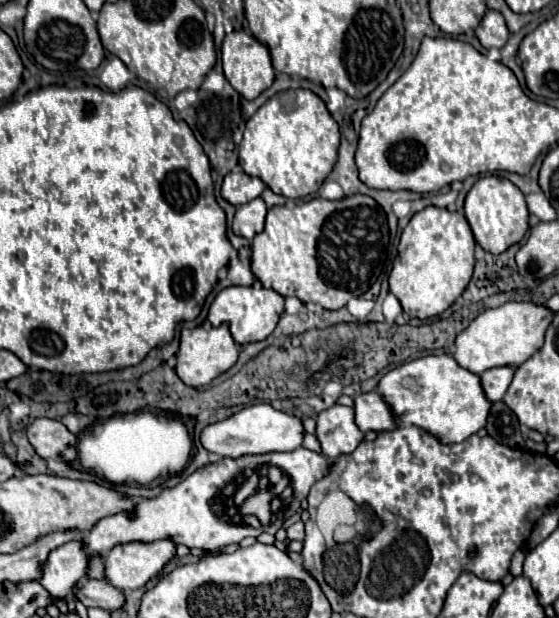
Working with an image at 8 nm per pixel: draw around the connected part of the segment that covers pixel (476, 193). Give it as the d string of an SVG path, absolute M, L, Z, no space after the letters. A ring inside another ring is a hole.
M485 176L473 184L465 198L465 218L473 230L475 242L491 254L501 254L513 244L521 242L525 232L529 230L529 212L523 192L515 184L499 176Z

